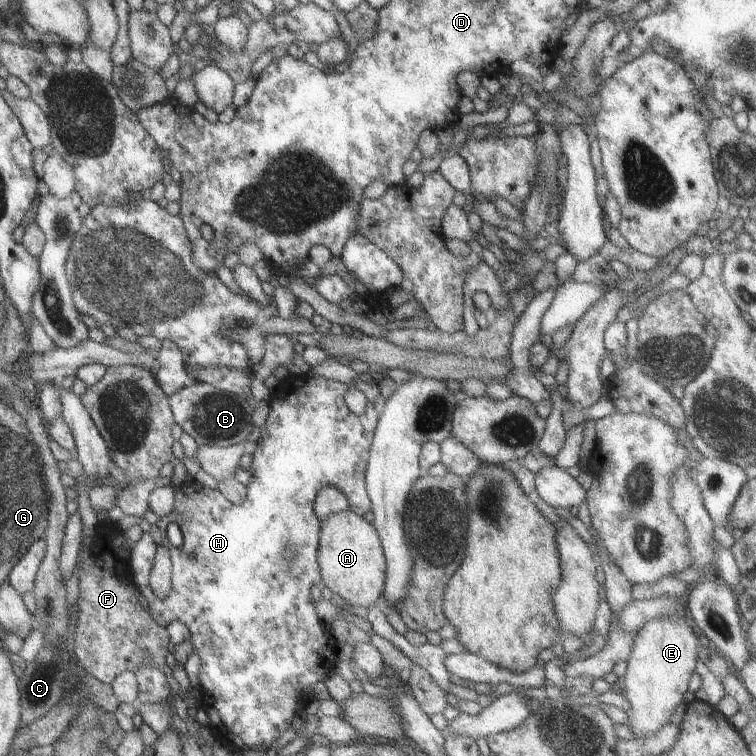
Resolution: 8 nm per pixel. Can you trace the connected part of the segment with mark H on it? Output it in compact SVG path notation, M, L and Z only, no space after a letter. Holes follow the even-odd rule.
M306 373L301 377L297 377L294 374L286 376L275 386L274 390L269 394L269 412L266 414L267 417L263 426L260 427L259 438L250 447L253 461L248 471L251 474L251 478L249 478L249 482L245 486L245 498L243 498L241 504L230 503L218 491L214 491L213 489L204 487L197 490L197 488L191 488L189 484L185 484L185 480L174 488L175 500L173 500L171 512L160 517L156 523L161 534L161 542L159 542L159 545L167 550L171 562L171 592L167 594L167 598L163 598L163 600L155 598L155 594L151 592L151 587L148 585L149 571L153 564L158 545L155 540L151 539L151 534L144 532L139 540L131 545L131 550L129 550L129 558L127 558L127 568L131 572L129 578L132 580L136 590L148 601L150 617L157 624L163 626L163 628L166 628L171 620L178 620L185 625L189 632L188 640L199 657L199 670L197 672L197 680L199 682L197 684L199 684L201 691L198 695L200 697L200 706L204 710L205 716L207 716L207 733L217 741L220 741L221 744L228 746L231 751L238 754L247 750L247 748L256 749L259 746L269 746L273 740L277 740L291 726L295 715L299 714L297 712L299 706L314 697L311 694L311 686L315 686L315 682L321 682L323 678L327 678L329 672L333 670L335 664L338 662L335 651L333 650L331 632L327 625L320 623L319 618L317 618L313 611L313 603L309 597L310 588L320 583L321 580L316 562L319 531L316 529L312 502L313 497L321 488L335 486L335 488L339 488L343 492L343 496L349 502L348 509L352 510L356 515L362 516L367 510L370 510L364 476L369 447L376 425L377 414L375 409L373 409L373 400L379 395L379 389L377 388L377 384L367 384L359 378L353 382L353 386L366 398L365 410L361 414L354 414L349 411L345 403L343 403L345 390L349 388L349 384L347 383L324 380L323 377L317 376L316 374ZM169 522L175 522L179 526L182 544L178 547L172 546L166 539L165 527Z

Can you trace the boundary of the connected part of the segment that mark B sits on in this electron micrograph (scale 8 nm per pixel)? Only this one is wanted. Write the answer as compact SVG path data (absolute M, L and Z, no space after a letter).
M193 381L168 395L168 405L174 424L181 427L197 446L225 447L244 442L253 424L253 405L249 399Z

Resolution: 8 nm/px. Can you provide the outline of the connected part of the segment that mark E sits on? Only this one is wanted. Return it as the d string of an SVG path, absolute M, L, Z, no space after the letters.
M655 618L645 622L634 634L629 648L626 669L623 675L621 696L625 698L629 710L625 722L633 738L638 742L645 736L655 734L668 723L673 708L682 700L687 689L687 680L695 670L696 660L701 654L699 644L690 626L681 618Z

